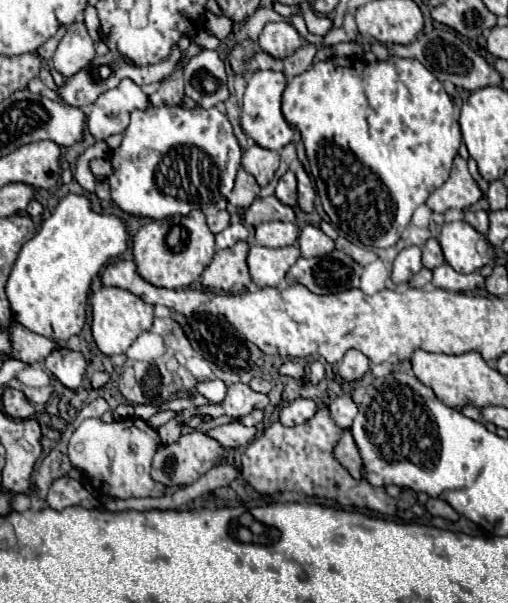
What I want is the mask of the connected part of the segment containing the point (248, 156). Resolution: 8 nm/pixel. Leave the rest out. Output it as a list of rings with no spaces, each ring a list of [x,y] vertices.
[[[252,145],[242,155],[242,165],[258,181],[260,187],[266,187],[278,169],[278,153]]]

